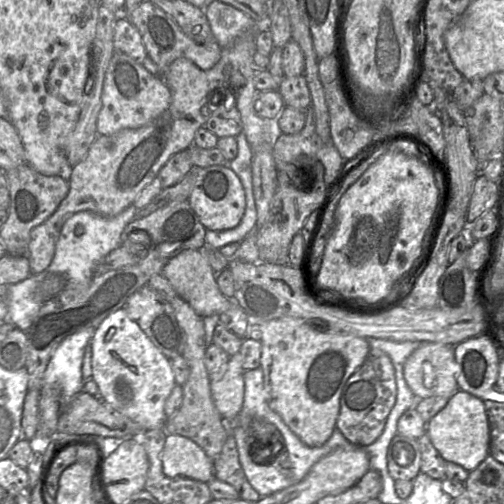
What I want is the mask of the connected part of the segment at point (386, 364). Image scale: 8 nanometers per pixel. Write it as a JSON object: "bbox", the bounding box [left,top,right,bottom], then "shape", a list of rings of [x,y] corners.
{"bbox":[336,348,396,448],"shape":[[[370,348],[364,363],[343,387],[336,429],[340,430],[350,444],[366,448],[382,434],[386,419],[395,404],[396,395],[395,370],[391,359],[381,350]]]}

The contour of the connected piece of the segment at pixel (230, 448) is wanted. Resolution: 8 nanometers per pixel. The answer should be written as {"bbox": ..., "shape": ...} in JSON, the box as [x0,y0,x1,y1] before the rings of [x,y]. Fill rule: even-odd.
{"bbox":[213,435,261,502],"shape":[[[232,435],[226,439],[222,451],[219,456],[213,461],[214,477],[218,480],[231,485],[239,494],[240,500],[247,502],[258,502],[261,496],[249,484],[244,471],[239,462],[236,441]]]}

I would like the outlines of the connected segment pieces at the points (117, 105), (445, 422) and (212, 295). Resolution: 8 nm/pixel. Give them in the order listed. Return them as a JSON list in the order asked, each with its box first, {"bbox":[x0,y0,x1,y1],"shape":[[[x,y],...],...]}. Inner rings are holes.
[{"bbox":[97,51,171,136],"shape":[[[114,51],[105,73],[97,133],[107,136],[145,126],[158,118],[169,107],[171,100],[171,91],[162,77],[151,74],[126,54]]]},{"bbox":[426,390,490,472],"shape":[[[457,390],[446,406],[431,418],[426,425],[426,433],[446,462],[456,463],[468,472],[489,454],[490,432],[484,401],[462,390]]]},{"bbox":[161,249,237,317],"shape":[[[187,249],[168,261],[161,273],[177,294],[201,317],[220,315],[237,305],[233,298],[226,298],[218,288],[216,275],[202,250]]]}]

